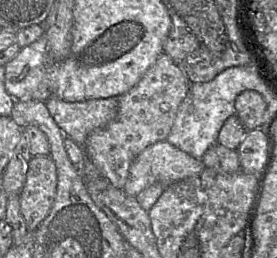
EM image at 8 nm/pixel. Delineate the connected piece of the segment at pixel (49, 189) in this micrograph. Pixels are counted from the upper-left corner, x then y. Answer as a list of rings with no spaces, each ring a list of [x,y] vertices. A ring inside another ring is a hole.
[[[48,155],[32,156],[20,192],[20,211],[30,232],[37,230],[50,212],[57,190],[55,162]]]

